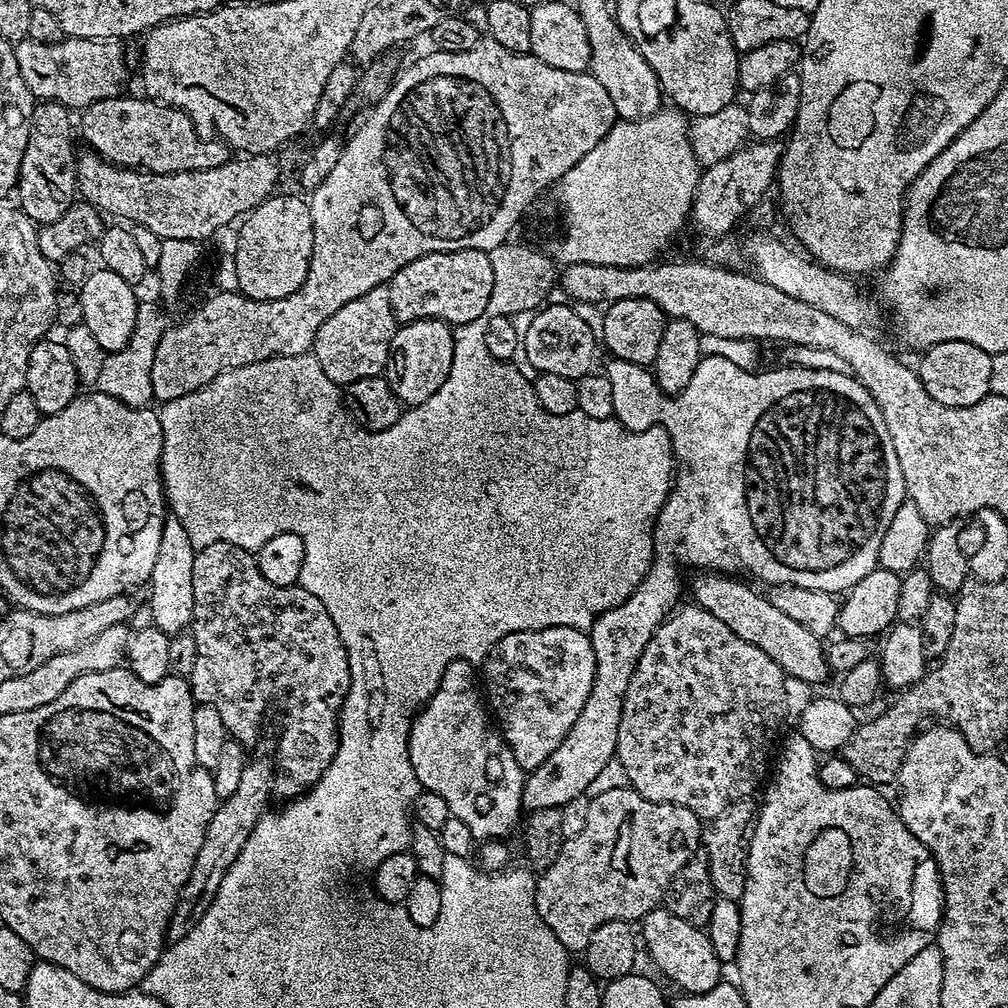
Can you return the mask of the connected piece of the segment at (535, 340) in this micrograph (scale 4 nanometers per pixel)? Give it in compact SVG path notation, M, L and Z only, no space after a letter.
M552 304L541 307L531 317L532 321L522 332L522 356L536 367L537 373L562 374L566 378L577 381L593 371L592 359L596 356L598 340L592 337L588 324L575 312L575 307L564 304Z

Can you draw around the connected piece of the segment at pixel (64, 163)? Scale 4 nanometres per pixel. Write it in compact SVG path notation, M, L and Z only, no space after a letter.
M41 101L32 109L14 196L18 198L16 204L23 215L38 226L67 215L72 198L76 196L73 166L76 154L72 152L70 116L69 109L56 101Z

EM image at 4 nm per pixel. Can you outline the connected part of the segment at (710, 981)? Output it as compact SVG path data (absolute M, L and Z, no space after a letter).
M657 906L647 912L643 918L642 927L644 927L644 932L642 928L642 944L648 949L654 968L657 968L666 979L673 980L680 987L681 993L694 996L706 994L710 990L714 990L716 984L721 983L722 965L720 959L714 954L714 946L710 946L708 933L703 927L696 927L690 921L684 921L679 916L668 912L663 906Z

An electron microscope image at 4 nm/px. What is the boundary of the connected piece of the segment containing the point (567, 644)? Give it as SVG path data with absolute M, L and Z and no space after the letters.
M550 626L542 630L515 632L506 634L491 648L487 658L482 661L482 692L498 731L520 768L531 770L542 766L542 762L546 762L546 758L558 750L562 738L570 734L570 726L578 722L578 714L582 714L586 698L590 698L595 669L592 638L583 628Z

